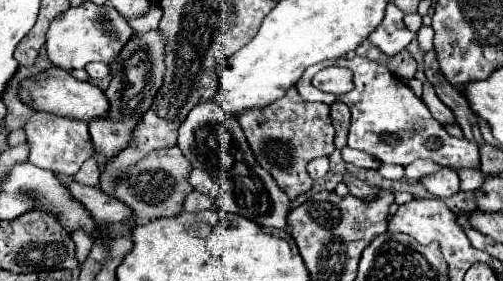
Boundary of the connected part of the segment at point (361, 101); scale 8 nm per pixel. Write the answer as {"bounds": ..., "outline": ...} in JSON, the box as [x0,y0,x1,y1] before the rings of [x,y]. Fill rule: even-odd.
{"bounds":[297,56,481,170],"outline":[[[355,56],[353,60],[339,58],[339,60],[325,60],[319,62],[311,68],[307,68],[297,84],[299,94],[305,100],[311,102],[343,102],[351,110],[351,130],[349,130],[349,148],[357,148],[363,152],[369,152],[381,162],[389,164],[401,164],[407,166],[419,158],[437,162],[445,168],[475,168],[481,170],[481,160],[479,160],[479,150],[467,150],[469,142],[465,138],[453,138],[445,132],[445,128],[431,116],[429,108],[423,104],[419,96],[413,94],[409,86],[405,86],[395,74],[391,74],[383,64],[371,62],[367,58]],[[327,66],[343,66],[353,72],[353,90],[341,96],[327,94],[317,90],[311,80],[313,76],[327,68]]]}

